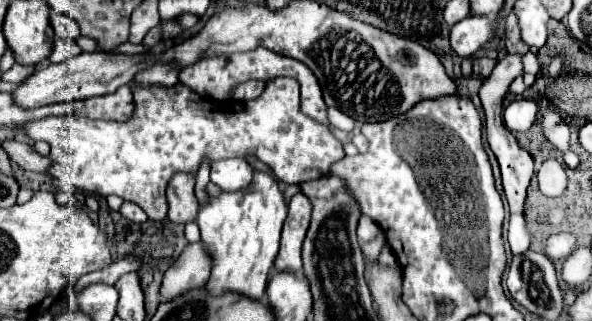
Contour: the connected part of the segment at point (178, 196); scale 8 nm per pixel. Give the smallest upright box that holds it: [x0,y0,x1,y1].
[167,173,199,225]

